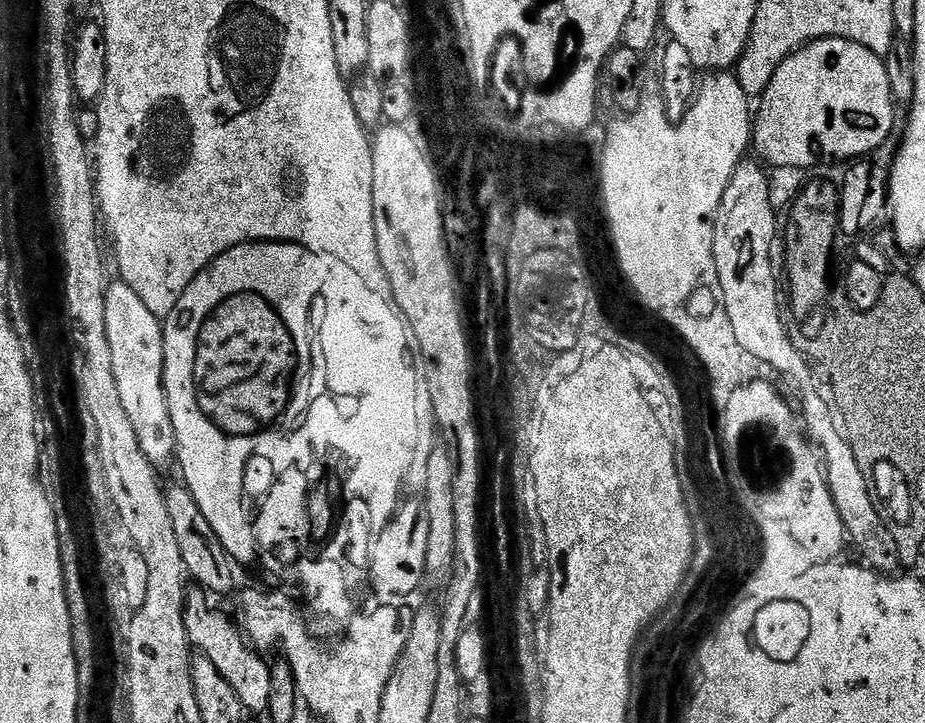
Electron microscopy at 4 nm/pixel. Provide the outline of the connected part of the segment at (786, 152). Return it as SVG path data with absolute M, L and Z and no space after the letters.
M842 38L814 40L811 44L799 48L797 52L790 53L786 62L782 62L782 66L778 66L774 78L770 78L770 86L766 86L764 95L759 97L758 107L754 112L751 147L754 152L761 156L759 159L772 168L792 166L811 170L811 168L818 167L819 164L828 164L831 160L852 160L855 156L868 156L871 152L878 151L887 142L888 135L892 132L892 123L896 120L896 111L898 111L898 108L892 99L888 66L881 57L875 56L866 46L862 46L858 42L850 42Z

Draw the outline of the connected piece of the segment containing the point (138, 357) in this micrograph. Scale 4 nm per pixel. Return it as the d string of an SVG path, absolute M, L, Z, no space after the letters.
M123 282L107 285L104 302L106 304L106 338L110 344L110 362L114 364L114 382L118 382L118 395L122 398L122 407L134 425L134 434L138 434L138 446L142 446L142 454L146 454L152 467L163 470L168 463L173 463L176 451L174 426L170 418L170 406L164 389L164 330L161 317L150 314L146 310L146 302L130 290Z

